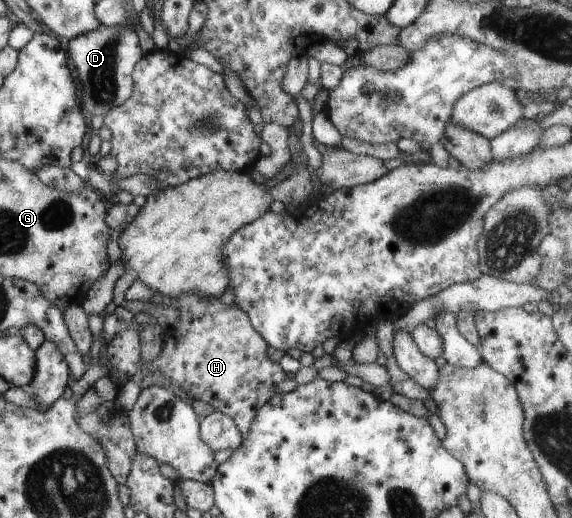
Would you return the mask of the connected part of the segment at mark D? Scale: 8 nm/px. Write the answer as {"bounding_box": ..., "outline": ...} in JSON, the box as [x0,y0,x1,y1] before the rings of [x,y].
{"bounding_box":[67,26,143,116],"outline":[[[99,26],[91,32],[74,36],[67,44],[67,54],[75,64],[81,82],[81,106],[91,116],[105,116],[133,94],[132,75],[143,58],[139,37],[133,28]]]}

